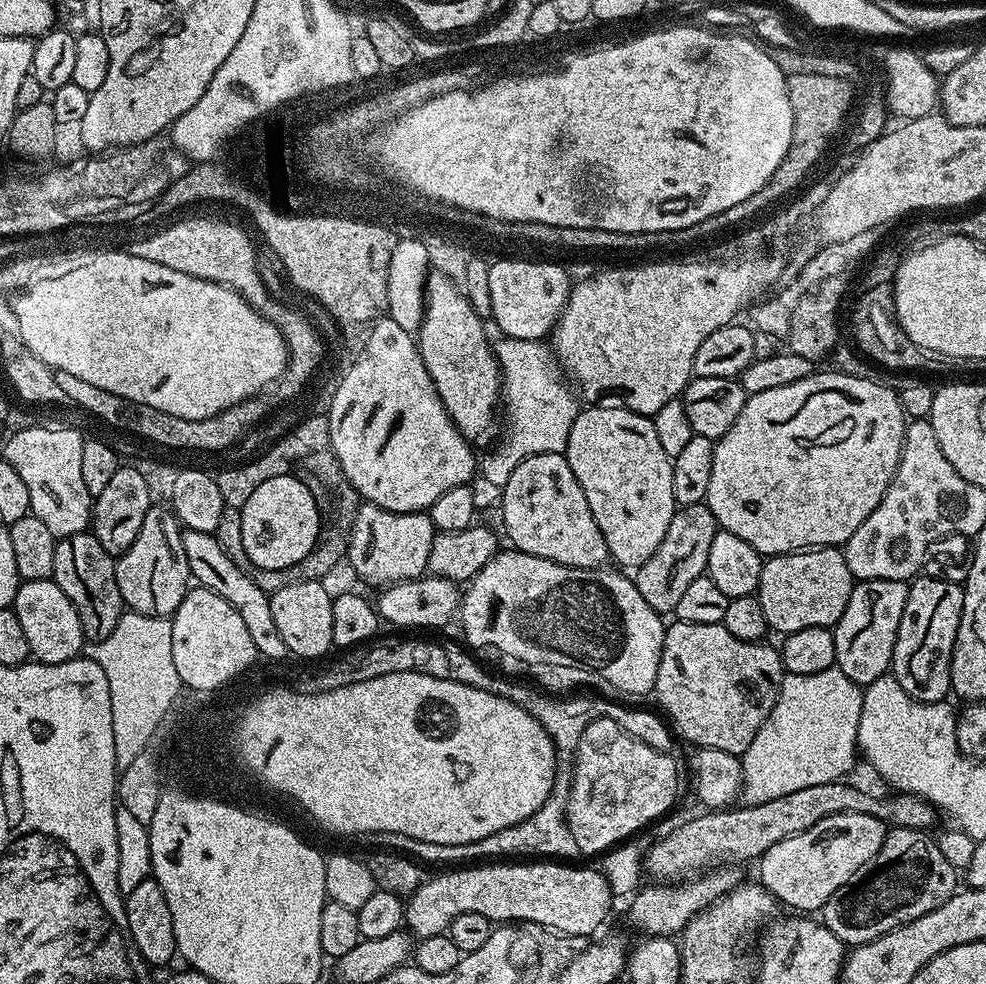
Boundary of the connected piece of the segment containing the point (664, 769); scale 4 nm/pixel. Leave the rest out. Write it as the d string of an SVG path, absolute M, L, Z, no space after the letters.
M601 714L599 718L594 718L594 720L584 724L582 731L576 736L576 748L569 748L568 757L559 759L556 764L557 781L562 782L562 788L564 784L564 820L568 823L566 832L574 845L575 851L577 848L578 851L584 852L587 848L592 848L596 844L597 853L603 854L613 846L635 837L639 833L636 832L639 828L644 828L647 824L654 823L659 816L666 815L671 810L672 803L676 800L676 795L680 792L680 772L676 769L675 758L670 753L663 752L659 743L652 744L650 741L644 740L643 736L628 732L627 727L617 717L616 720L614 717L608 716L608 714Z

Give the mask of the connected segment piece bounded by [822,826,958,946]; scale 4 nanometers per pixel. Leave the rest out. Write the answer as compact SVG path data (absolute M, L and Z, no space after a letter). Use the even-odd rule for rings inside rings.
M889 827L878 854L874 854L874 858L870 858L870 862L866 862L866 866L854 878L850 878L850 882L846 882L846 886L838 886L838 890L834 890L830 898L826 898L822 922L845 946L865 944L906 922L914 922L914 918L922 918L922 914L938 910L938 906L942 906L942 902L949 900L958 890L958 869L946 860L935 839L928 835L927 831L918 829Z

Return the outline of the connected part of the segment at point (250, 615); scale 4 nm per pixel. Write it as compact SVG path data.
M184 530L181 531L180 538L191 579L199 587L208 588L214 594L226 598L226 602L230 602L230 606L238 610L238 618L242 618L257 653L268 660L289 659L286 642L282 642L282 634L278 634L278 626L274 626L274 618L270 614L269 593L263 592L255 579L251 575L247 576L242 570L244 568L224 552L213 533Z

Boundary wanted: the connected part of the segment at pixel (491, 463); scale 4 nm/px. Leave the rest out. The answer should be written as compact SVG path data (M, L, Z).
M506 335L499 339L492 344L492 353L500 363L502 435L495 445L496 452L478 464L479 475L484 475L485 482L495 490L503 489L518 462L534 454L563 453L578 411L577 393L562 379L554 363L554 353L544 340L523 340Z

